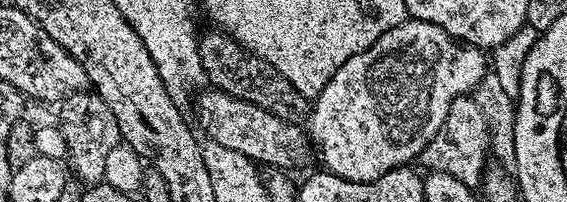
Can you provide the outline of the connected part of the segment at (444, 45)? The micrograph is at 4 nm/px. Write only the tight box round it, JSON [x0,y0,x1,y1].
[306,18,486,183]

